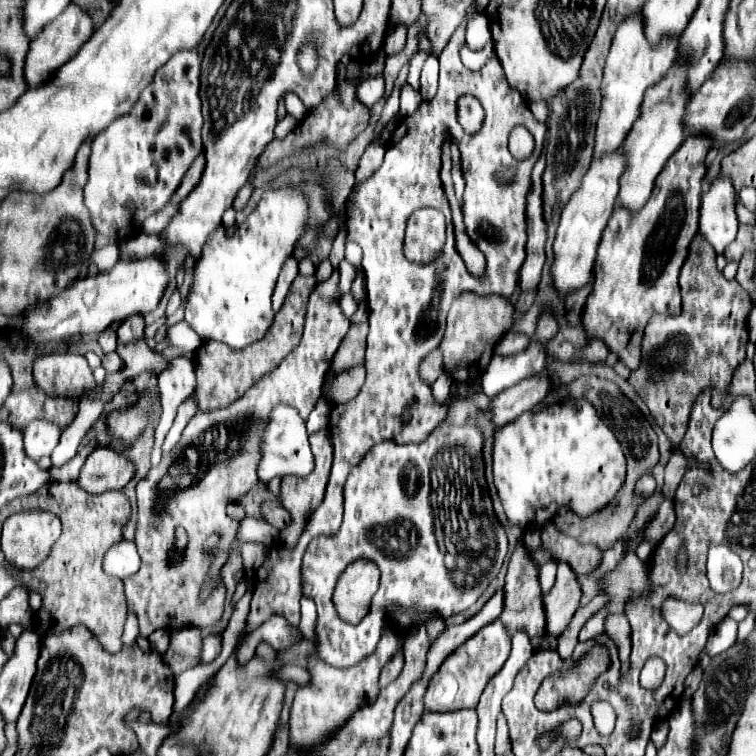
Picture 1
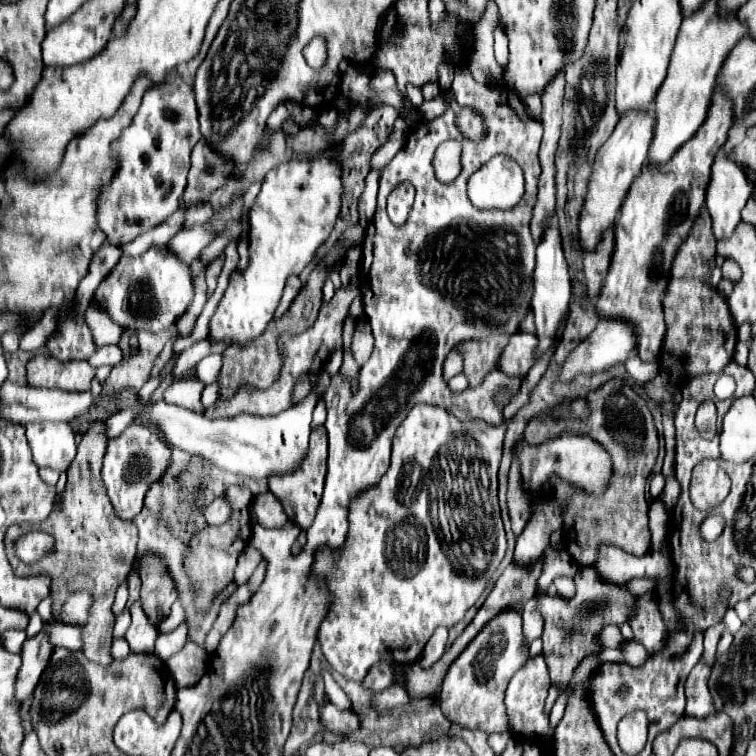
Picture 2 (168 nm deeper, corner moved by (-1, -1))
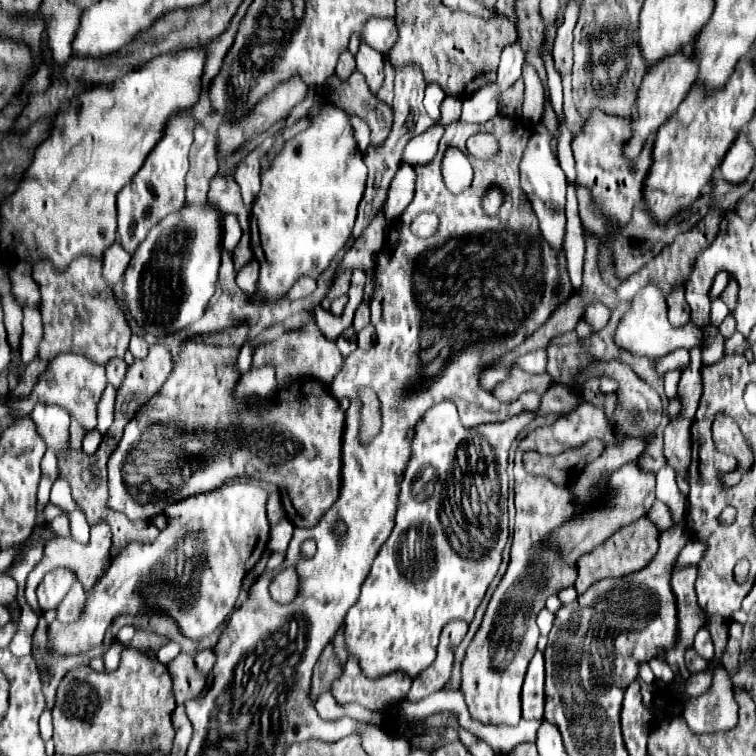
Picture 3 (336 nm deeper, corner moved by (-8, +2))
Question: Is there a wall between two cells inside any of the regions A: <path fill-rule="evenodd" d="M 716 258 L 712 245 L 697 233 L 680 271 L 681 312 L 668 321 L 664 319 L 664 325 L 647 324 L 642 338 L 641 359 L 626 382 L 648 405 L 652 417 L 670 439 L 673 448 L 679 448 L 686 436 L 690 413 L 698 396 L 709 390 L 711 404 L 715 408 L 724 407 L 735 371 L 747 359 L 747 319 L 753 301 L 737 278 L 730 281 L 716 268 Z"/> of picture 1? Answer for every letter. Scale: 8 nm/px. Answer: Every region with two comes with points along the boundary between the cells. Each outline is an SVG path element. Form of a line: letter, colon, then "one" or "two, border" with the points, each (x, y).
A: one

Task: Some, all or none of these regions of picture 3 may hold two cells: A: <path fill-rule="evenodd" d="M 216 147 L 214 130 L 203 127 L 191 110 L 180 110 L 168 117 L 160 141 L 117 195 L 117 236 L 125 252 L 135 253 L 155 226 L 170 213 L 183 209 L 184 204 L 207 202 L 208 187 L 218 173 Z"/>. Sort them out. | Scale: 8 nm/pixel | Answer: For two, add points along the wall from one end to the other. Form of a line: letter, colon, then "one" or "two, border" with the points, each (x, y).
A: two, border (199, 122), (193, 129), (193, 141), (189, 148), (189, 168), (184, 180), (185, 203)

